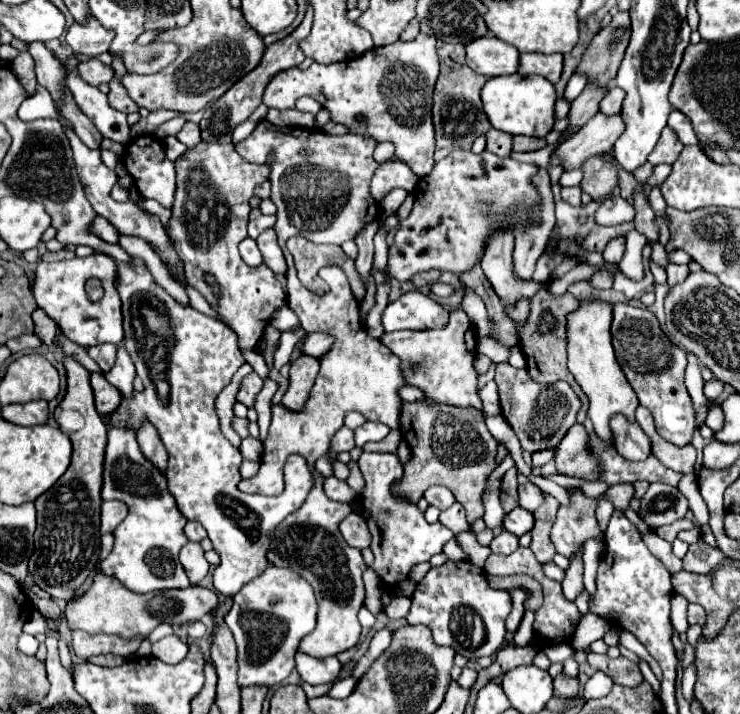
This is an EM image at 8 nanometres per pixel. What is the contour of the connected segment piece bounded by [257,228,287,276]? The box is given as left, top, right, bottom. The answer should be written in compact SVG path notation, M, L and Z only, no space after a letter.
M271 228L265 230L265 232L261 232L261 236L257 238L257 246L259 246L261 254L263 254L263 262L265 262L275 274L285 276L285 272L287 272L285 256L283 256L283 252L281 252L277 240L275 240L275 232L273 232Z

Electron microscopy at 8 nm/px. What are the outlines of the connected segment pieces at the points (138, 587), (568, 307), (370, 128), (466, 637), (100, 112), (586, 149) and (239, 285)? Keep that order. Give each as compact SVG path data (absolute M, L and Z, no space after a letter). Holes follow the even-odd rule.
M103 416L103 422L107 426L107 448L101 496L103 500L125 502L129 506L129 514L113 532L115 544L111 554L101 562L101 572L115 576L133 592L187 588L189 580L179 564L179 550L187 544L187 536L183 534L187 520L179 512L173 494L167 490L165 474L143 456L135 430L115 426L107 416Z
M547 290L537 292L535 298L531 298L531 314L521 332L521 350L527 358L527 370L529 370L531 380L535 380L539 384L549 384L555 380L569 382L569 386L575 390L575 394L579 396L582 403L577 414L577 423L582 424L587 418L589 401L583 396L581 388L575 382L575 378L571 376L571 372L567 370L567 316L571 312L575 312L577 308L579 308L579 300L575 296L571 296L569 292L565 292L563 296L551 296Z
M421 34L413 42L395 42L391 46L371 48L355 62L343 60L339 64L329 64L329 66L313 62L307 70L297 70L297 68L283 70L277 76L273 76L271 82L267 84L263 94L263 104L269 108L293 108L297 98L307 94L329 110L331 122L347 126L351 134L369 132L377 142L393 142L397 160L405 162L417 176L423 178L433 168L435 132L431 124L431 96L437 76L439 76L439 60L435 52L435 38ZM357 116L365 116L367 122L359 122Z
M447 562L441 568L431 568L413 592L413 604L407 614L409 624L425 624L433 632L433 640L441 646L451 646L465 658L493 656L505 640L505 618L511 612L511 596L507 590L493 590L487 586L485 574L471 562Z
M77 70L69 72L69 90L77 106L81 108L81 112L91 118L91 122L97 126L103 138L109 138L121 144L127 144L131 140L127 114L111 108L107 102L107 96L99 92L99 88L91 88L87 82L79 80Z
M603 112L595 114L573 138L557 148L557 156L563 158L563 170L581 168L587 156L605 154L613 148L615 140L623 134L625 122L621 114L607 116Z
M197 144L189 148L181 158L175 160L177 170L177 194L173 202L173 216L167 222L167 234L175 242L175 250L185 264L185 276L189 284L199 290L207 302L223 316L223 320L233 328L239 336L239 346L247 350L255 350L259 340L263 338L263 330L277 308L281 308L287 300L283 286L275 278L275 274L264 264L257 268L247 266L237 250L237 244L247 238L247 220L249 220L249 198L253 196L253 188L267 180L267 164L247 164L235 150L233 144Z

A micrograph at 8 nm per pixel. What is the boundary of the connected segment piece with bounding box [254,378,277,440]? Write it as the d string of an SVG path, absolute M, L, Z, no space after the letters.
M267 378L261 392L257 394L254 408L258 416L259 440L265 440L268 436L269 422L271 422L271 398L277 392L277 382Z

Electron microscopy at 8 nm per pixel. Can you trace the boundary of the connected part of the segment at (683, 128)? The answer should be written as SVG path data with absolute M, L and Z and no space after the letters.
M673 110L673 112L669 114L667 126L671 126L671 128L675 130L675 134L679 136L679 140L681 140L685 146L687 146L687 144L695 144L695 146L699 146L699 148L704 148L704 145L699 142L699 138L695 136L695 132L693 132L693 128L691 128L691 122L687 120L687 116L679 114L679 110Z

